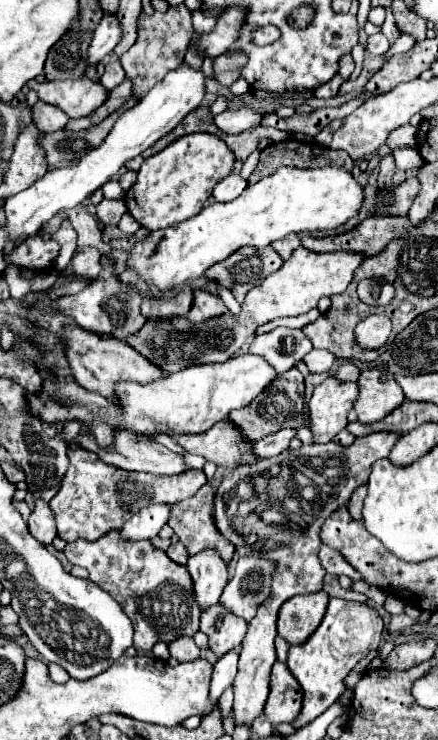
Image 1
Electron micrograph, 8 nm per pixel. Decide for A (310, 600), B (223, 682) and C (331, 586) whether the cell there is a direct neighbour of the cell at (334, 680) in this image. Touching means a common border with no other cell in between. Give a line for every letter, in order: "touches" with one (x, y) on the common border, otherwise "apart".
A: touches (317, 626)
B: apart
C: touches (348, 599)

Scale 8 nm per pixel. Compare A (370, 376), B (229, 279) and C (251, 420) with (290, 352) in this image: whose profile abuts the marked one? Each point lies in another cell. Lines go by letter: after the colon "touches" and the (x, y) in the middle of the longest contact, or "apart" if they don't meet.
A: apart
B: apart
C: touches (286, 371)

